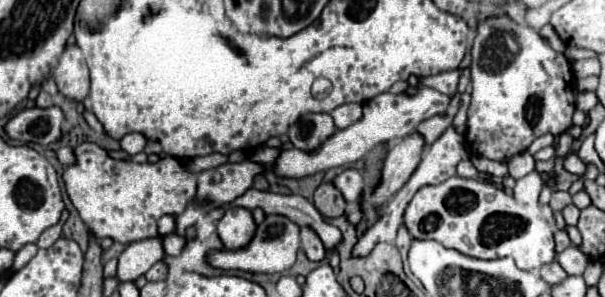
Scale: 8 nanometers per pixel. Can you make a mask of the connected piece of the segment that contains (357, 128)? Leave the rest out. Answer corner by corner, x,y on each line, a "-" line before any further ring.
420,85
414,95
380,93
362,105
362,117
356,123
352,123
350,127
346,127
342,131
336,131
330,139
324,141
324,145
318,151
314,151
314,153
302,153
300,149
282,151
282,155
276,161
274,171
276,171
276,175
282,175
282,177
300,179
300,177
314,175
318,171
326,171
332,167
352,165
354,161
362,159
370,149
374,149
378,143
386,143
396,137
402,139
408,133
412,133
426,117
434,117
434,113
442,113
442,109
446,109
446,105
448,105
448,99
450,99
448,95
444,95
436,89
424,87
424,85

